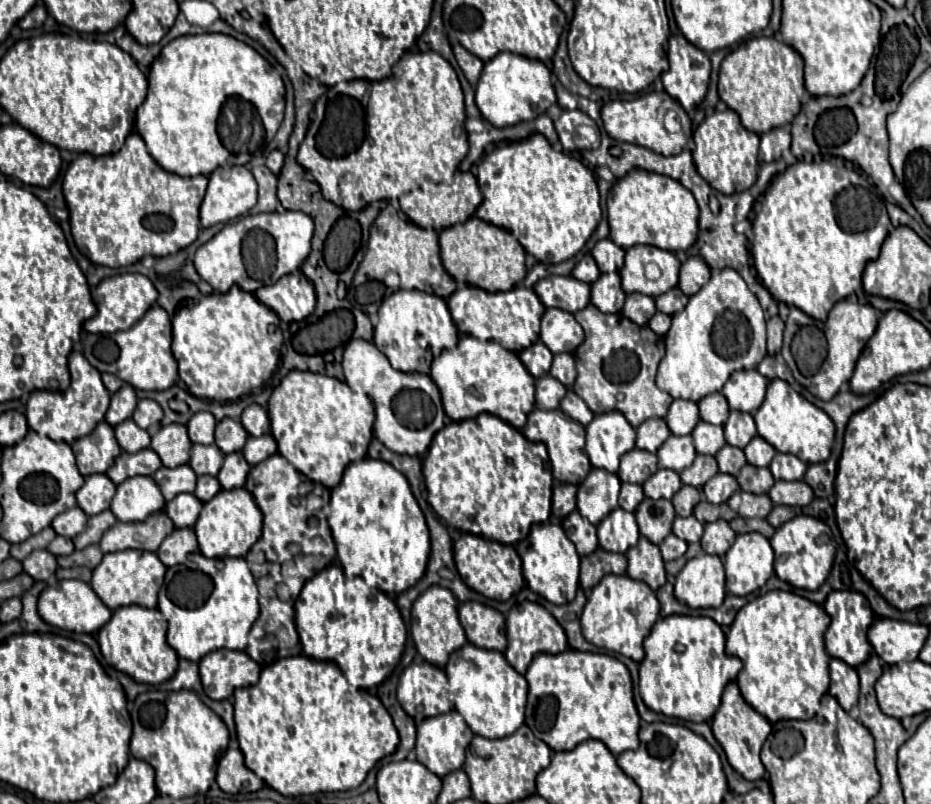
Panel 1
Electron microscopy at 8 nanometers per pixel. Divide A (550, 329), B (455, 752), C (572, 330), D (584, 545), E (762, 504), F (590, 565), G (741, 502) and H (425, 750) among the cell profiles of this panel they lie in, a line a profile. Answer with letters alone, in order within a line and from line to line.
A C
B H
D
E G
F

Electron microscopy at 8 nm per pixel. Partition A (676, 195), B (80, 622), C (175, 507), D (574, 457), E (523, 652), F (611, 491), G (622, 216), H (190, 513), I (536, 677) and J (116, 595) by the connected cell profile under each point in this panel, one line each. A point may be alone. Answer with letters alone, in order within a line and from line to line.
A G
B
C H
D
E
F
I
J

